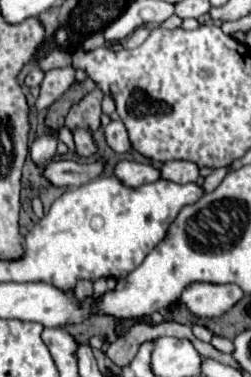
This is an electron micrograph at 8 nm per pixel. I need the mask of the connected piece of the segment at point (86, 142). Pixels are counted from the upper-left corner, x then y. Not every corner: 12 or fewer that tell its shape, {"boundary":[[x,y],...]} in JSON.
{"boundary":[[75,129],[77,153],[89,157],[95,153],[95,141],[87,129]]}

